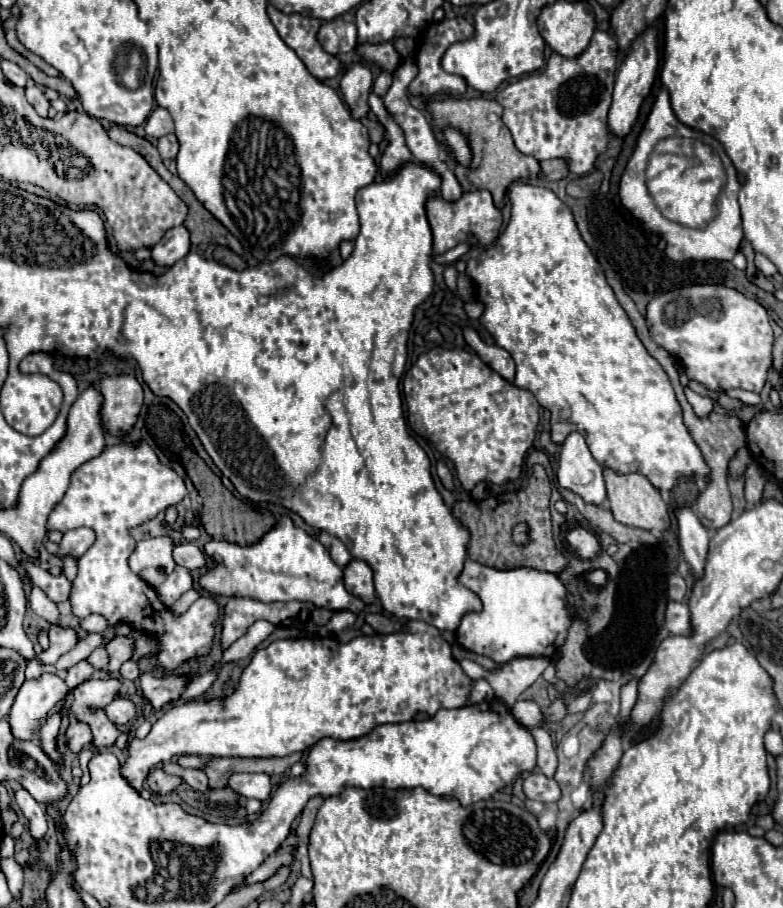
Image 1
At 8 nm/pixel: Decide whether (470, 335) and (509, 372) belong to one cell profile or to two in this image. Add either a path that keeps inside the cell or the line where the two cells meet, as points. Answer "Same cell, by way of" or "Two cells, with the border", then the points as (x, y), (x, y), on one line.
Same cell, by way of (490, 352), (507, 371)

